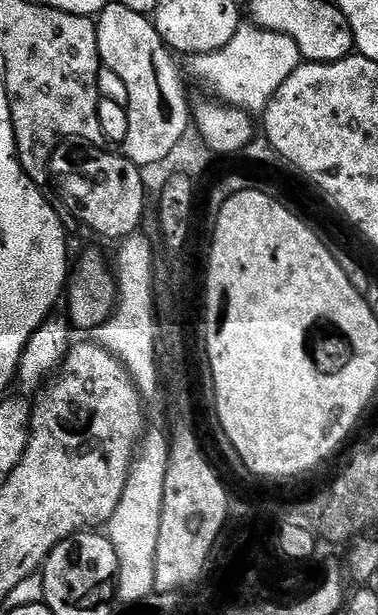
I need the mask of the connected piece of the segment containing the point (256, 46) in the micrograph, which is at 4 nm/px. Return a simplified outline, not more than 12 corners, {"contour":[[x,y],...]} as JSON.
{"contour":[[241,23],[204,73],[252,115],[302,58],[294,39]]}

